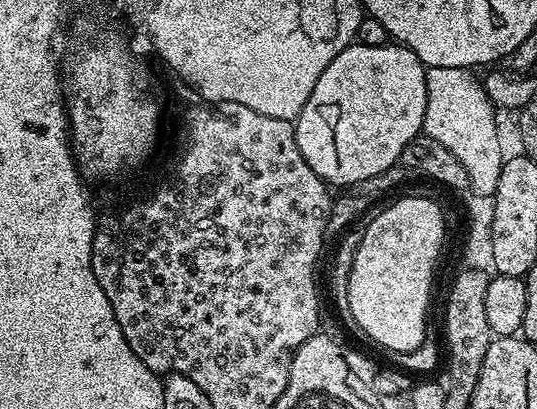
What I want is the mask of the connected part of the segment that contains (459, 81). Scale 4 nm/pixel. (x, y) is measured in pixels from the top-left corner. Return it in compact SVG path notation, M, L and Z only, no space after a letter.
M432 67L426 72L426 104L423 135L451 150L468 174L469 191L478 197L493 197L500 180L504 153L491 104L483 83L471 69Z

